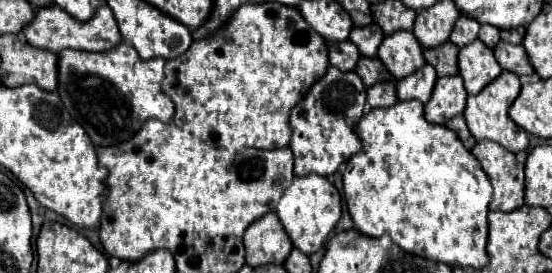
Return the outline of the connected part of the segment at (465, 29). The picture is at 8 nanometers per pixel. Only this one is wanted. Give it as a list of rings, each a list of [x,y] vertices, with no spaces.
[[[461,16],[461,18],[457,20],[457,26],[455,26],[455,30],[453,30],[453,34],[451,34],[449,40],[451,40],[453,44],[457,44],[459,48],[463,48],[463,46],[467,46],[469,42],[475,42],[475,40],[479,38],[479,28],[481,28],[481,24],[479,24],[477,20]]]

